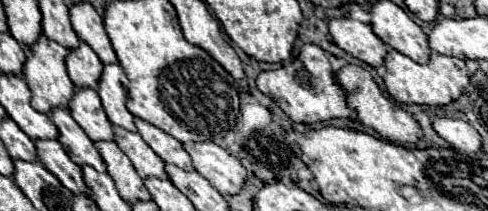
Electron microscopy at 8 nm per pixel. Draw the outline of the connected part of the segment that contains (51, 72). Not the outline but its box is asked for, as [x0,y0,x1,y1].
[24,35,74,115]

